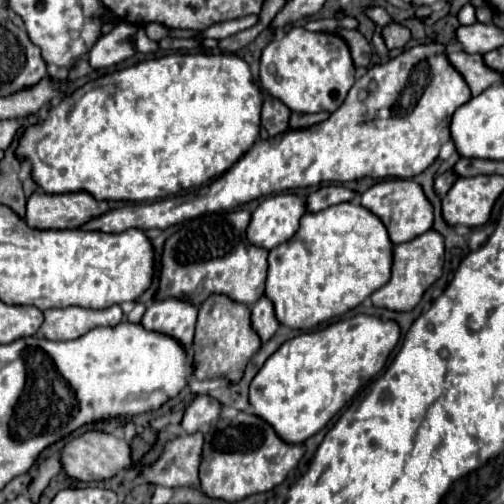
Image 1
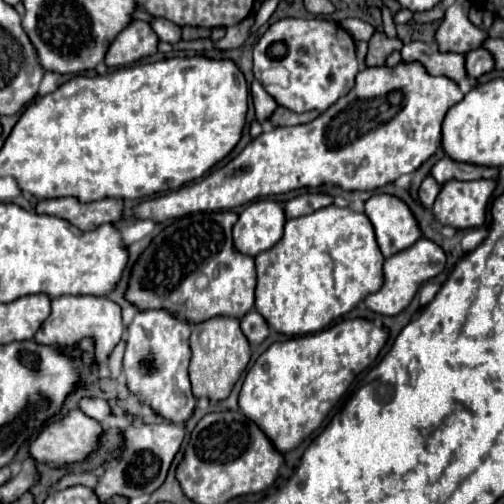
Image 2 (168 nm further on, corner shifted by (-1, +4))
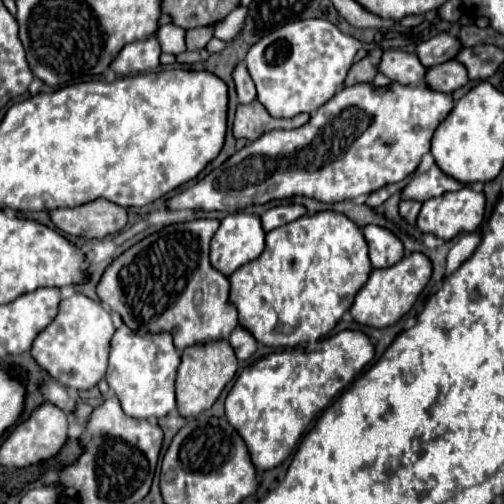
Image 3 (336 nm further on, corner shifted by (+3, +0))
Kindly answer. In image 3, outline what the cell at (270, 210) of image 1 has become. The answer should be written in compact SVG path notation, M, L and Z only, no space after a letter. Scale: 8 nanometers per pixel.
M234 213L234 215L228 215L226 219L222 219L220 229L212 237L210 259L218 271L222 271L224 275L230 275L244 263L256 259L264 251L264 247L266 247L266 231L262 229L260 217L254 213Z

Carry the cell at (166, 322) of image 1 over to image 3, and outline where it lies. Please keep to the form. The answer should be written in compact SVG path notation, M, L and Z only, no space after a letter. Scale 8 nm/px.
M126 325L116 329L106 371L106 381L114 389L126 415L148 419L166 417L176 409L176 371L180 353L174 347L172 335L166 331L132 331Z

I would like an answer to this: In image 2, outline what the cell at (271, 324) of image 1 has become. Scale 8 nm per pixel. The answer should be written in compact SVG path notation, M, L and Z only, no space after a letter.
M250 311L240 319L240 329L252 347L260 345L268 337L268 325L258 311Z

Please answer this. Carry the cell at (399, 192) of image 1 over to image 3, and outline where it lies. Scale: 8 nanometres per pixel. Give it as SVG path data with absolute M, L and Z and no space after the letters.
M366 225L362 233L368 241L370 261L374 269L390 267L404 257L404 245L390 229L378 225Z

